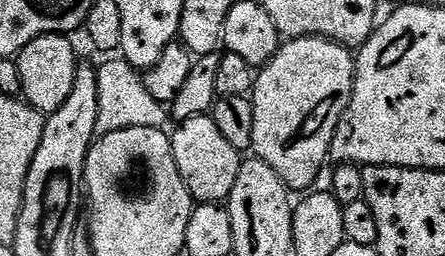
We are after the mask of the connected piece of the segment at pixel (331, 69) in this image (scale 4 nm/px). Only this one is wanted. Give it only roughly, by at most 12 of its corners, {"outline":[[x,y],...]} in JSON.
{"outline":[[292,38],[258,71],[254,157],[307,192],[328,165],[355,58]]}

